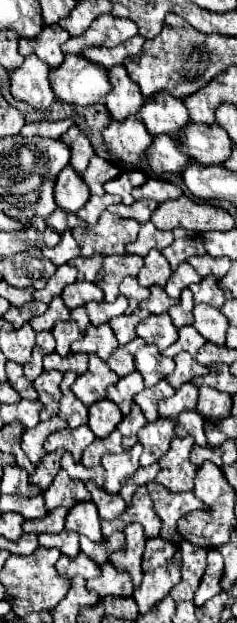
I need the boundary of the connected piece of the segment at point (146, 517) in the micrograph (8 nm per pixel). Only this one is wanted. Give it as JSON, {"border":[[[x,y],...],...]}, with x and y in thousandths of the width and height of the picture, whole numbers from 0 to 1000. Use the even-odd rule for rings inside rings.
{"border":[[[586,785],[570,791],[570,801],[553,804],[553,814],[536,814],[519,820],[519,827],[502,827],[502,833],[468,833],[468,836],[435,833],[426,849],[435,849],[435,859],[460,862],[485,852],[519,852],[544,839],[595,839],[612,846],[620,862],[671,862],[679,833],[646,820],[646,804],[637,804],[620,785]]]}

